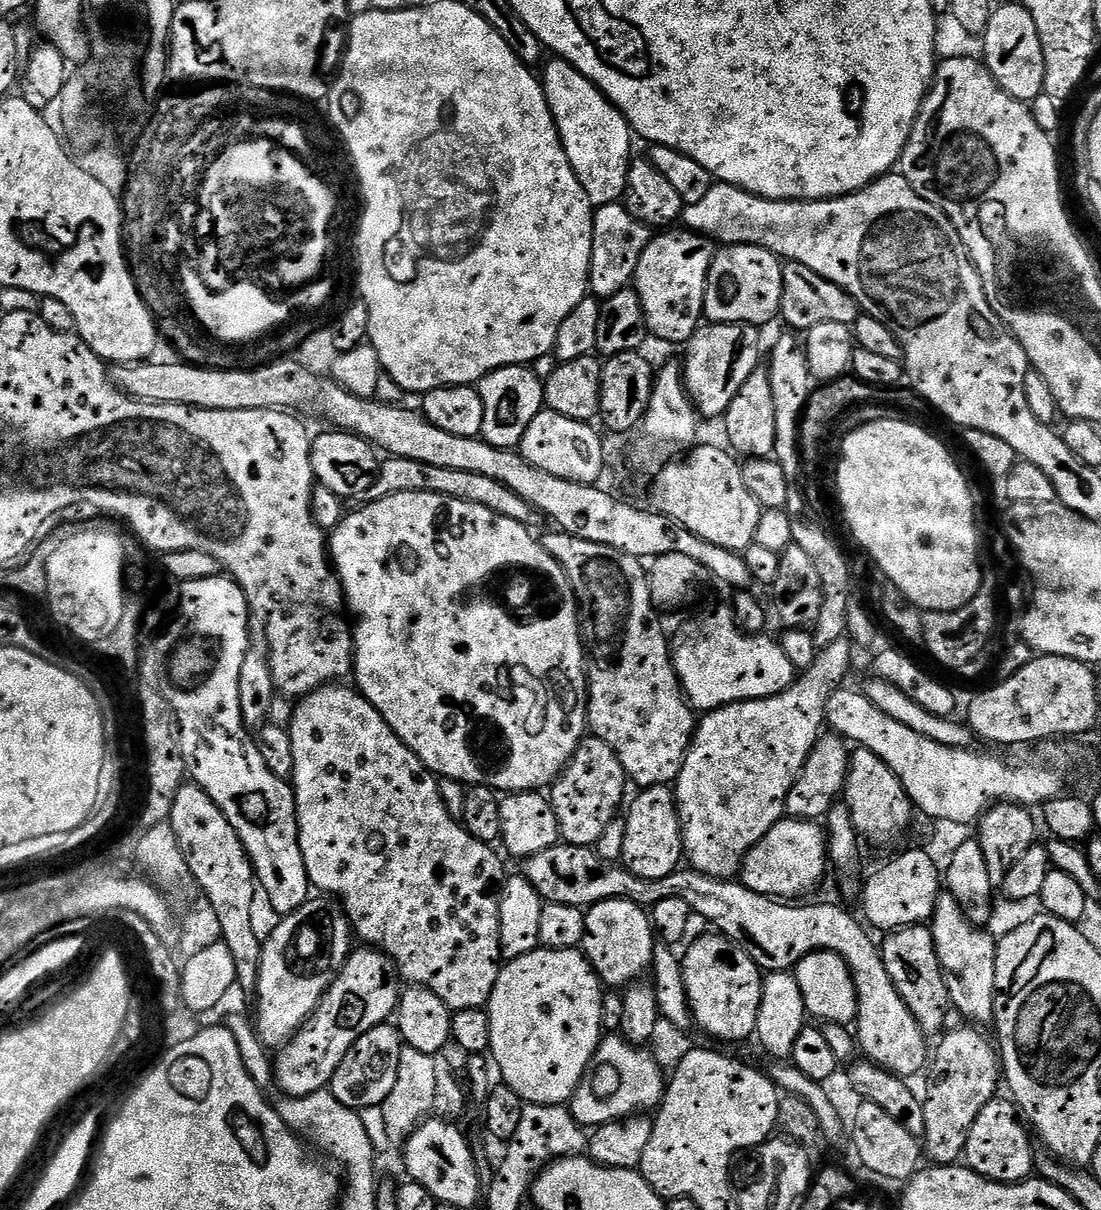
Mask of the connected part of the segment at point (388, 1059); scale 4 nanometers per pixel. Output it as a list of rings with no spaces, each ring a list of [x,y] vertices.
[[[385,1022],[358,1038],[350,1048],[342,1063],[335,1071],[328,1090],[338,1102],[356,1111],[364,1108],[375,1109],[384,1103],[397,1082],[398,1066],[401,1065],[401,1050],[404,1047],[400,1032],[395,1025]]]

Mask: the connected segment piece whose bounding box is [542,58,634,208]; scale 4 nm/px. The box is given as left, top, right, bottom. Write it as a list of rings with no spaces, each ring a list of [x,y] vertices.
[[[552,58],[543,65],[544,97],[552,111],[566,158],[596,208],[623,201],[628,166],[634,159],[634,133],[626,117],[570,62]]]

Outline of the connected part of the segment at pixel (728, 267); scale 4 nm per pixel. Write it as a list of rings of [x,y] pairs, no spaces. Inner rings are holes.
[[[737,244],[717,251],[704,284],[704,320],[714,324],[765,326],[781,315],[784,264],[770,250]]]

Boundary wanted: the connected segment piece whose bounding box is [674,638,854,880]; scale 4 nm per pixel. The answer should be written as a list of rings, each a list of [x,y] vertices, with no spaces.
[[[838,639],[831,648],[821,651],[814,666],[802,673],[785,692],[767,696],[765,700],[744,700],[741,704],[715,708],[697,723],[692,747],[674,781],[684,854],[695,871],[719,880],[736,880],[744,855],[785,815],[790,790],[825,727],[824,711],[828,700],[845,683],[848,664],[840,652],[853,651],[853,648],[851,639]]]

